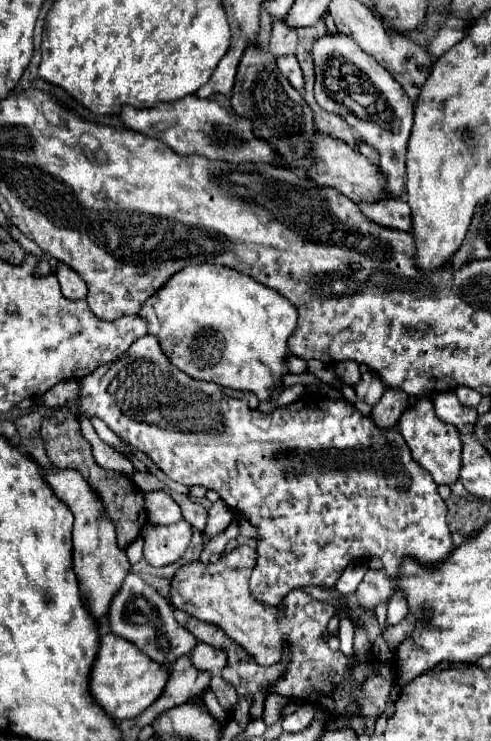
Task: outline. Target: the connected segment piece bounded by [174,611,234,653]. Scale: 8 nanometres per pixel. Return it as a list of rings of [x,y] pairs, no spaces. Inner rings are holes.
[[[174,611],[174,617],[176,617],[176,621],[184,627],[184,629],[188,629],[198,641],[202,641],[202,643],[208,643],[208,645],[214,645],[214,647],[218,647],[218,649],[230,649],[232,653],[234,653],[234,643],[226,637],[226,633],[220,629],[220,627],[216,627],[216,625],[208,625],[208,623],[202,623],[202,621],[196,621],[194,617],[188,617],[186,613],[180,613],[180,611]]]

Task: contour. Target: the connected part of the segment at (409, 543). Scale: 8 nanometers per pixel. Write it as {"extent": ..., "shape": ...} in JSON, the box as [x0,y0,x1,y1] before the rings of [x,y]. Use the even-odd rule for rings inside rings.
{"extent":[50,335,454,605],"shape":[[[144,335],[140,339],[136,339],[130,349],[124,353],[124,357],[102,365],[100,369],[96,369],[94,373],[90,373],[88,377],[82,377],[80,381],[80,393],[78,393],[78,405],[76,407],[54,407],[50,409],[50,419],[54,419],[56,423],[66,421],[66,417],[74,415],[78,417],[80,413],[86,419],[98,417],[102,419],[122,441],[126,441],[128,445],[132,445],[134,449],[146,453],[170,479],[174,479],[176,483],[182,483],[186,487],[192,485],[204,485],[206,489],[214,489],[220,499],[234,511],[238,511],[240,515],[244,515],[252,527],[256,527],[258,537],[256,537],[256,553],[258,553],[258,561],[254,567],[254,573],[250,577],[250,595],[256,601],[262,601],[266,605],[278,605],[280,599],[284,599],[286,593],[290,593],[292,589],[304,589],[304,587],[334,587],[334,583],[338,581],[340,573],[344,571],[344,567],[356,559],[370,559],[370,557],[380,557],[384,561],[384,569],[390,577],[398,575],[398,565],[402,561],[402,557],[412,555],[414,559],[418,559],[420,563],[438,563],[440,559],[444,561],[448,557],[448,553],[454,549],[452,539],[450,539],[450,529],[446,525],[446,507],[444,501],[438,495],[436,483],[432,481],[430,473],[424,471],[410,455],[410,449],[404,441],[404,437],[400,435],[400,431],[396,427],[392,429],[380,429],[372,417],[362,415],[350,401],[346,399],[328,399],[328,397],[320,397],[318,405],[310,403],[308,399],[298,399],[290,405],[284,407],[276,407],[272,409],[272,413],[264,413],[260,409],[250,409],[248,401],[242,399],[234,399],[228,397],[224,393],[220,393],[218,385],[206,383],[206,381],[196,381],[192,377],[188,377],[184,371],[176,369],[162,353],[156,337],[152,335]]]}

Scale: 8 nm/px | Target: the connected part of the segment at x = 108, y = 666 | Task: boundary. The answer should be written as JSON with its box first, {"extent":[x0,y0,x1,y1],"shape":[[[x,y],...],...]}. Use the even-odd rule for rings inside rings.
{"extent":[90,633,168,721],"shape":[[[108,633],[100,637],[100,649],[90,671],[90,691],[92,691],[90,695],[94,703],[100,705],[104,713],[110,715],[114,721],[134,719],[146,707],[150,707],[152,701],[156,701],[160,689],[164,689],[166,677],[168,677],[166,667],[156,665],[148,657],[140,655],[136,645],[116,637],[114,633]]]}

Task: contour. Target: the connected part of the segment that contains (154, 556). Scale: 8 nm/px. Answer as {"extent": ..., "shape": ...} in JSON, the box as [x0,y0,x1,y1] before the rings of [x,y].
{"extent":[140,521,192,567],"shape":[[[178,521],[176,525],[146,523],[140,535],[144,539],[144,559],[154,567],[164,567],[178,561],[186,551],[192,537],[192,525],[188,521]]]}

